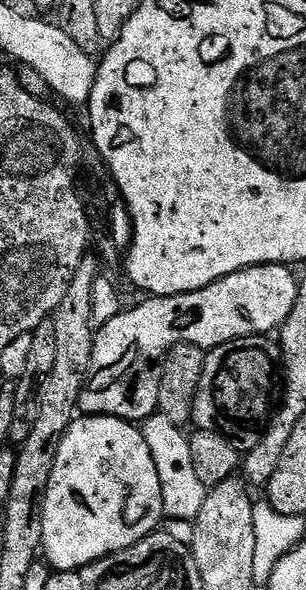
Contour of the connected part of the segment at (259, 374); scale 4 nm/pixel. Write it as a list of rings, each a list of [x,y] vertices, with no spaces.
[[[248,335],[246,339],[236,339],[230,343],[224,343],[218,347],[212,348],[205,356],[205,364],[203,365],[203,377],[199,377],[199,389],[195,393],[195,405],[193,406],[192,426],[199,431],[210,431],[211,433],[219,433],[223,437],[227,437],[239,452],[250,451],[255,449],[255,445],[259,445],[259,441],[263,441],[265,431],[269,427],[269,420],[275,414],[275,408],[279,403],[279,392],[283,387],[283,356],[281,348],[276,342],[272,343],[269,335]]]

